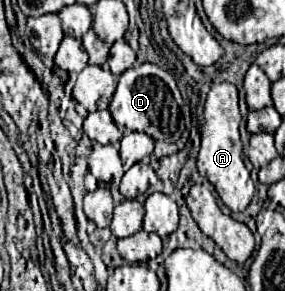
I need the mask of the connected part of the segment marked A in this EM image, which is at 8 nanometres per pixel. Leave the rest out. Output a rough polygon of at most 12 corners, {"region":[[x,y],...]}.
{"region":[[233,83],[211,87],[199,173],[231,211],[255,193]]}

